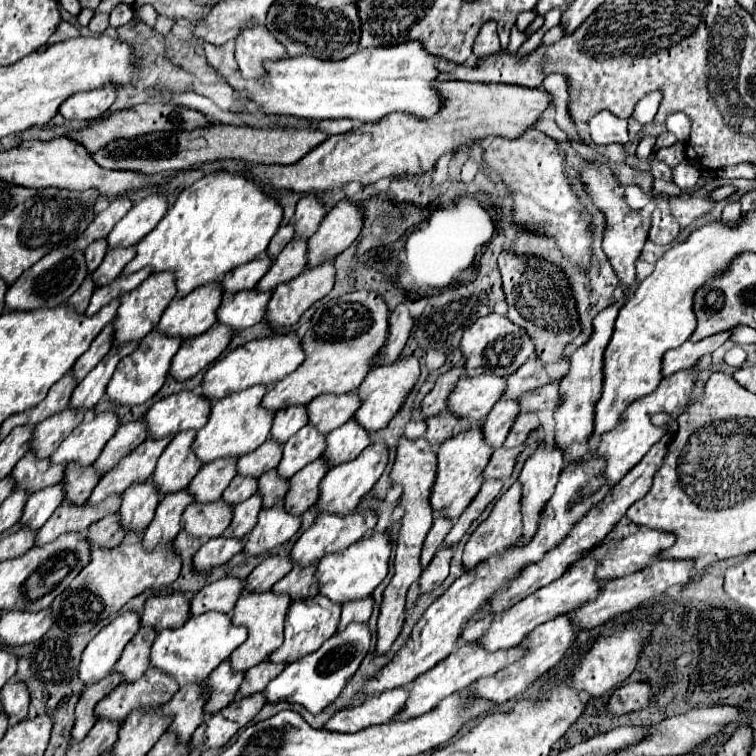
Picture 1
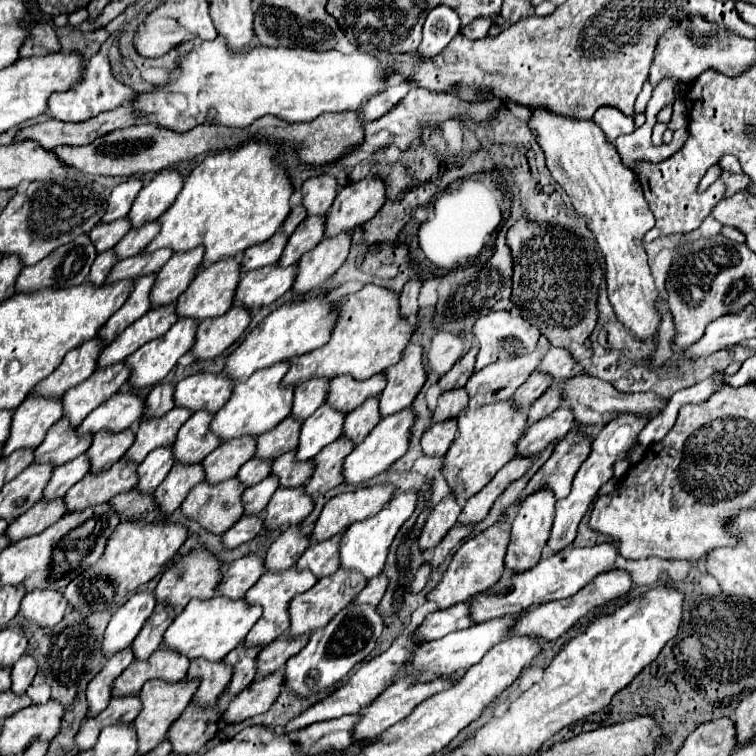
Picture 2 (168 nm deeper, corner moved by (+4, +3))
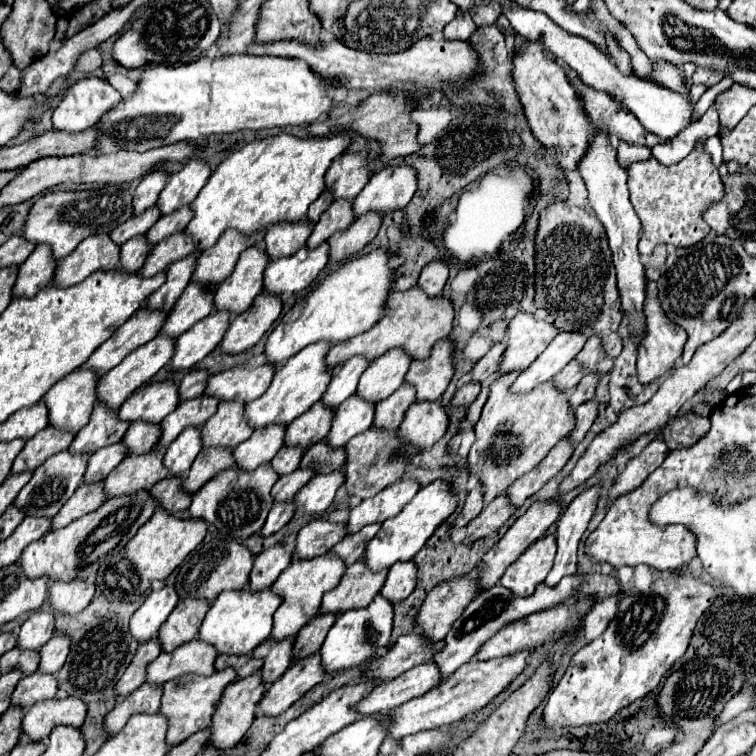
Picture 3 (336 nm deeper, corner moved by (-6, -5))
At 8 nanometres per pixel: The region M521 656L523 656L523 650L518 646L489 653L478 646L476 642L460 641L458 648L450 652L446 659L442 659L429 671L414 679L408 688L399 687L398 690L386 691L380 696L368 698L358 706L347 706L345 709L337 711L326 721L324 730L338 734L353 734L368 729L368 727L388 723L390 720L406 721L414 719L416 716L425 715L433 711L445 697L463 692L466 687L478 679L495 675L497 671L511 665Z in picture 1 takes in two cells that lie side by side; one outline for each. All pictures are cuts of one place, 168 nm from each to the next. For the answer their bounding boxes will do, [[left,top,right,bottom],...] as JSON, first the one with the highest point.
[[394,642,523,721],[324,687,408,734]]

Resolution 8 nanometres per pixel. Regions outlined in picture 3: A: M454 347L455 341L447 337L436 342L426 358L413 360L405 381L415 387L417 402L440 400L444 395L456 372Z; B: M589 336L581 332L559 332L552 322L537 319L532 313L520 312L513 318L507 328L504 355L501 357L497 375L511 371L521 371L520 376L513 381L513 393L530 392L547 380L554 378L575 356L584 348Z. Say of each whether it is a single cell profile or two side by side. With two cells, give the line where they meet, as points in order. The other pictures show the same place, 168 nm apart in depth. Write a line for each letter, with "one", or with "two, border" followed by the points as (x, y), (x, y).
A: one
B: two, border (559, 332), (533, 362), (521, 371)

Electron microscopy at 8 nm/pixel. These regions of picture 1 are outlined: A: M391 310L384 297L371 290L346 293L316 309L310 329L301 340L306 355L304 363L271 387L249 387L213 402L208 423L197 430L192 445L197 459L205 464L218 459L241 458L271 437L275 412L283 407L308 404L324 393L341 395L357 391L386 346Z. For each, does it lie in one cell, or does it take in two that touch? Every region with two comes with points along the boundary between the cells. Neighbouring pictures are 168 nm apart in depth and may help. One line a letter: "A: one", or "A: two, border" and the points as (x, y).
A: two, border (268, 387), (262, 397), (261, 404), (274, 412)

